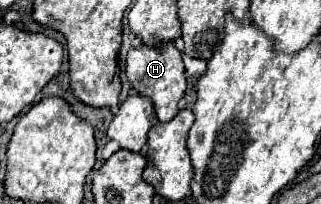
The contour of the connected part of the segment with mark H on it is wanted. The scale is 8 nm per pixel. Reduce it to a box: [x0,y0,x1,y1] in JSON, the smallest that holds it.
[127,43,187,123]

